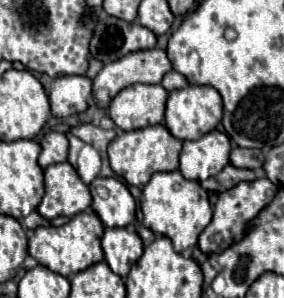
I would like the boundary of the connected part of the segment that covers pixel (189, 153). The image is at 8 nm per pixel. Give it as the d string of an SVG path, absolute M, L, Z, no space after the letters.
M212 130L200 140L184 140L180 152L180 172L188 180L206 180L230 162L230 138Z

